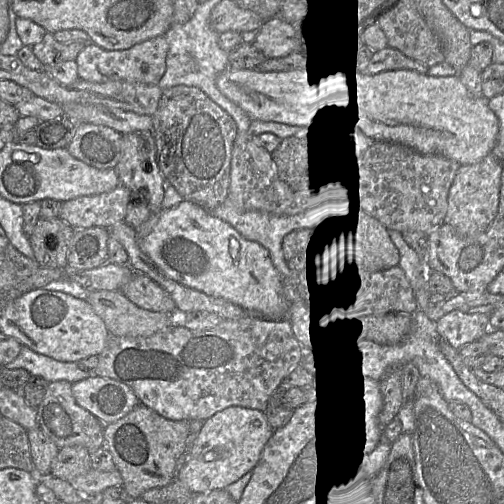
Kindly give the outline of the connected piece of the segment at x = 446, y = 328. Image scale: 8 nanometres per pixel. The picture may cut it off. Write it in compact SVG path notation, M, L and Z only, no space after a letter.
M453 310L436 321L436 330L440 338L458 350L490 330L490 316Z

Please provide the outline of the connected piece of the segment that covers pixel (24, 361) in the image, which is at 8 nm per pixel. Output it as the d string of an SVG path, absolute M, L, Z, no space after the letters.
M22 346L18 356L9 364L7 369L23 368L31 376L38 376L48 382L64 380L71 383L89 377L89 372L81 369L76 362L62 362L49 356L39 354L26 346Z

